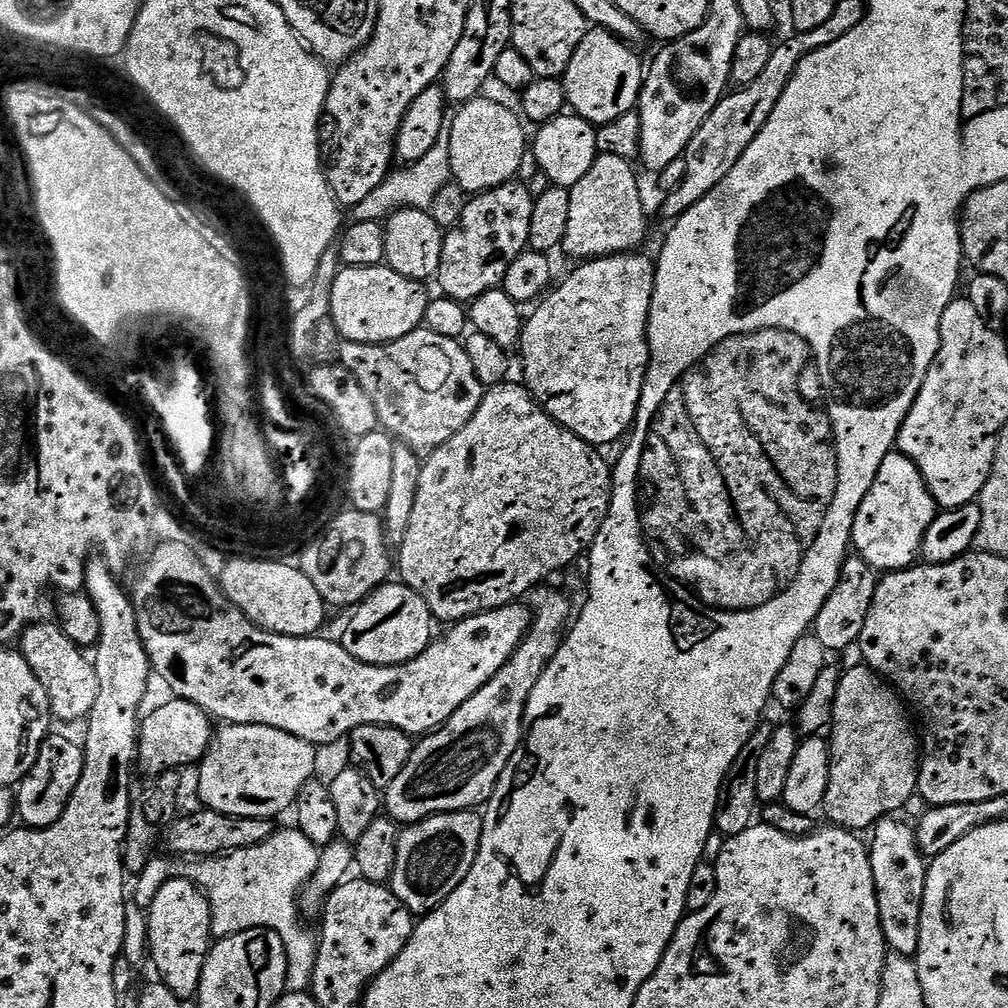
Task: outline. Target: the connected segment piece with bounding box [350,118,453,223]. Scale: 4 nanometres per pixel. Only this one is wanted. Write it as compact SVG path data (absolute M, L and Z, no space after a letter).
M446 118L442 124L441 133L438 134L438 142L433 150L416 163L397 167L390 172L382 182L381 186L364 198L362 202L350 210L353 223L358 221L385 221L389 216L402 209L418 209L420 211L429 209L438 192L451 181L452 167L450 166L450 133L453 122Z

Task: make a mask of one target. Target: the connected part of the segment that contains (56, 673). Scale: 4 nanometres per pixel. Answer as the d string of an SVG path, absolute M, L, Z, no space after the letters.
M37 622L29 624L20 635L18 651L26 658L30 670L42 682L46 694L50 698L52 715L57 721L83 721L94 710L94 702L98 702L98 678L96 665L88 660L85 653L70 638L66 638L55 623Z

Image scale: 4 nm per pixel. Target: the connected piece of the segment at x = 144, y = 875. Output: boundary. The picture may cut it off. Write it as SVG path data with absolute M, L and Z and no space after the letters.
M289 826L281 830L273 831L266 842L258 846L250 846L246 850L237 852L226 852L223 856L209 856L207 858L196 858L191 862L185 862L180 858L167 858L160 860L153 858L143 870L138 874L138 880L144 883L146 893L152 894L164 884L167 880L176 877L184 877L190 883L199 885L201 891L205 893L209 900L209 906L212 907L212 935L216 938L233 936L246 930L255 928L269 928L282 938L282 946L286 950L289 958L294 958L294 971L291 973L290 980L296 986L311 985L314 966L316 965L316 946L318 936L315 931L312 932L306 925L300 924L302 913L300 910L300 893L304 891L304 885L318 870L321 849L306 834L302 834L300 829L295 826Z

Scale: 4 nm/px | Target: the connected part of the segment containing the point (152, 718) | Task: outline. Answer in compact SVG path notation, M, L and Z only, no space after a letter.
M168 698L152 713L140 721L140 742L138 745L138 768L155 778L164 772L184 770L187 764L199 765L214 743L213 717L202 711L197 704L179 698Z

